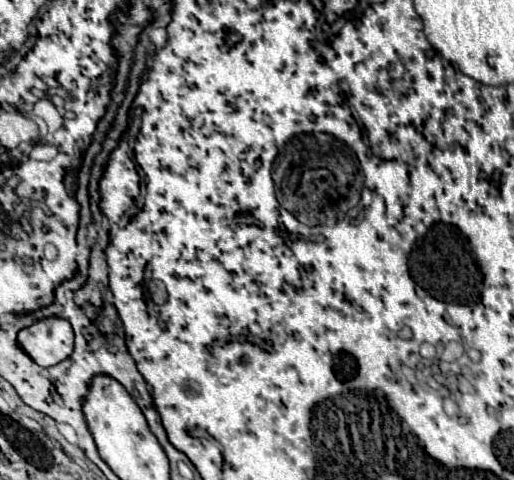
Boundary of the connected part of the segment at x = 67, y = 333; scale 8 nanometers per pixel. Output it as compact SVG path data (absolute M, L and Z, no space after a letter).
M42 318L18 332L18 346L40 366L54 366L72 354L74 332L66 318Z

